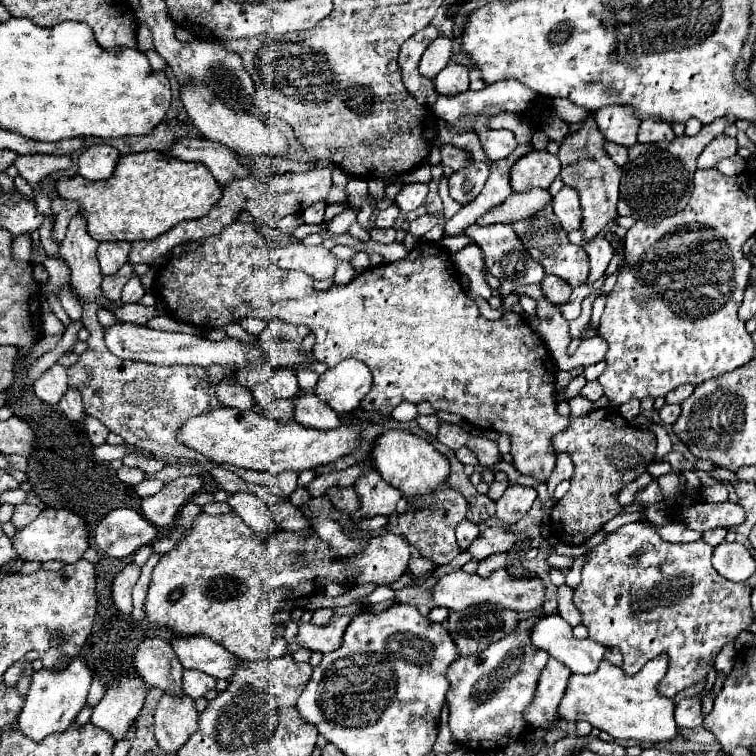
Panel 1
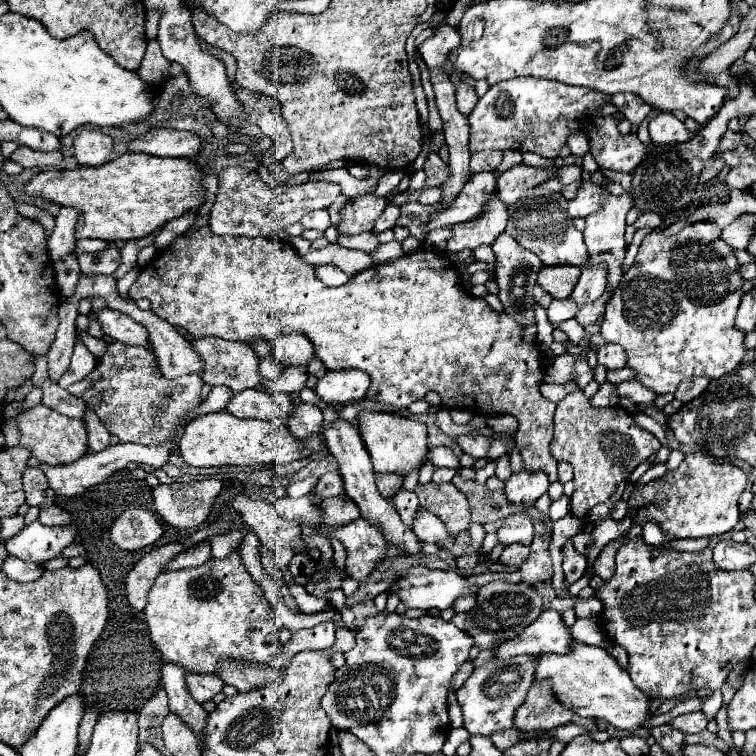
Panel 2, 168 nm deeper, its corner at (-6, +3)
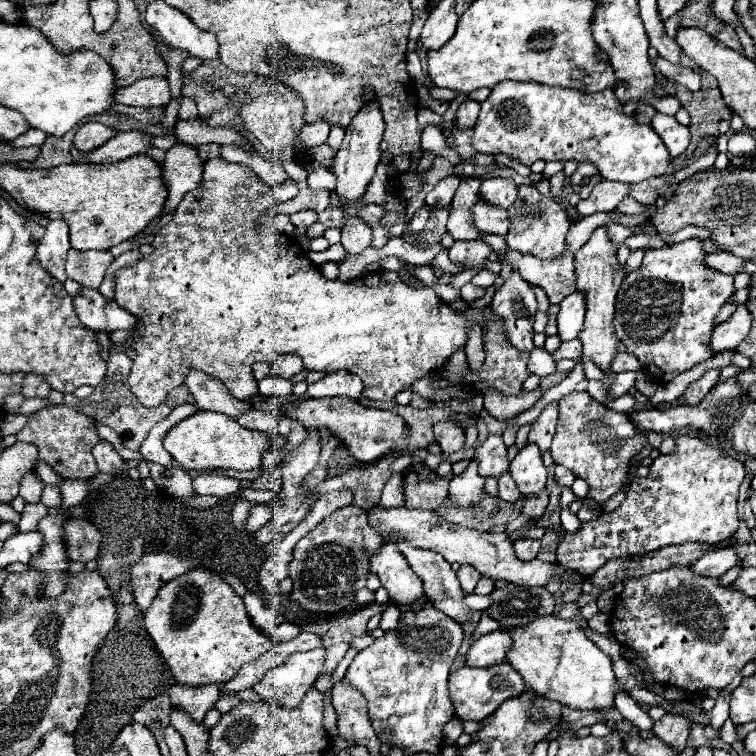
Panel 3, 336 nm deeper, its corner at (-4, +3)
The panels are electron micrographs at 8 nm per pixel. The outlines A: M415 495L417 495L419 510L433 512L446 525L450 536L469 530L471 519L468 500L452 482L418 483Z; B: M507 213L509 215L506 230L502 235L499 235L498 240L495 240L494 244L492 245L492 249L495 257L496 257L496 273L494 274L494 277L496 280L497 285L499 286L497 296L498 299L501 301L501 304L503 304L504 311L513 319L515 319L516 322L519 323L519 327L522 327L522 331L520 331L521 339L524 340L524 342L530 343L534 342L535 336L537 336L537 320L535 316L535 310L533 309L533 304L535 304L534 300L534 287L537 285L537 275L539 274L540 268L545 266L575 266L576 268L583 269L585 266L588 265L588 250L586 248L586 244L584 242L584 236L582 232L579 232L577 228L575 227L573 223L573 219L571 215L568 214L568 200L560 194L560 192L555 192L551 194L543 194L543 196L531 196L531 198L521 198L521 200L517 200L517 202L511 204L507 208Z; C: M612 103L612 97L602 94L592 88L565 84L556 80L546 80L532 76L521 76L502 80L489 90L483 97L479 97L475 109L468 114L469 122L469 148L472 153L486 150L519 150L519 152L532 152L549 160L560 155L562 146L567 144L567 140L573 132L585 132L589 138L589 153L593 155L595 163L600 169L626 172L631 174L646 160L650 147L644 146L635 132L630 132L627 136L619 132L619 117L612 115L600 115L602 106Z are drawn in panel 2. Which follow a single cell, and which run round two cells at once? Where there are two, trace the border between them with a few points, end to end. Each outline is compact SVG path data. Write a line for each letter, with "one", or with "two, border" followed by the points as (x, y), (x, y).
A: one
B: two, border (504, 233), (508, 233), (518, 243), (532, 251), (544, 264)
C: one

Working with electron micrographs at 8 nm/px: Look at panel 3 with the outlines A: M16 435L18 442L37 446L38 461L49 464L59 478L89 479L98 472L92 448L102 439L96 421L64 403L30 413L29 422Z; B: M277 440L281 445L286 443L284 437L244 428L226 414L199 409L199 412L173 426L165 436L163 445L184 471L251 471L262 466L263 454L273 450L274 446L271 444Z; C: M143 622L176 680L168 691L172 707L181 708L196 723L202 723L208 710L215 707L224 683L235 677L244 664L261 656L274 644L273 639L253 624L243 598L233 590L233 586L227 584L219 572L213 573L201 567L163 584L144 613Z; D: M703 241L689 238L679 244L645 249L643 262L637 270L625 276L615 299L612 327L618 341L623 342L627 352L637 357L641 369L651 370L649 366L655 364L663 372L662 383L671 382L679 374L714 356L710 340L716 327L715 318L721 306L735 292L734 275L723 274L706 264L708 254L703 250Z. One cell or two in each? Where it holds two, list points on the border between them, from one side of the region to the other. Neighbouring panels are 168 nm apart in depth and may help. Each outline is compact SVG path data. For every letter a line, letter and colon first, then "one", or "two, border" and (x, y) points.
A: one
B: one
C: two, border (176, 683), (188, 685), (200, 685), (209, 682), (223, 683)
D: one

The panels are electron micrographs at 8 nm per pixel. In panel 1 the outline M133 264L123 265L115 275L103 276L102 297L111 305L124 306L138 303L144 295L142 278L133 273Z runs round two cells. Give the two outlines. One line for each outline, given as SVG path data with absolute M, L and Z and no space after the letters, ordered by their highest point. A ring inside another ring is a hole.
M127 263L123 265L115 275L103 276L101 291L102 297L106 299L111 305L124 306L121 299L122 290L130 277L133 276L133 264Z
M133 274L122 290L121 299L123 304L138 303L145 293L143 287L142 278Z

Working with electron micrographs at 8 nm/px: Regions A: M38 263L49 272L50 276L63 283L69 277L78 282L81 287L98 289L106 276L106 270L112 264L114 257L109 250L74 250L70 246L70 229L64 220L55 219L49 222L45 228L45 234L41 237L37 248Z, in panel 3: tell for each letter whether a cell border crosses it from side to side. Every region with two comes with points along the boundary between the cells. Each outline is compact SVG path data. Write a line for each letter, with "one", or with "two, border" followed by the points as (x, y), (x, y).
A: two, border (70, 247), (67, 250), (64, 266), (65, 273), (68, 276)

